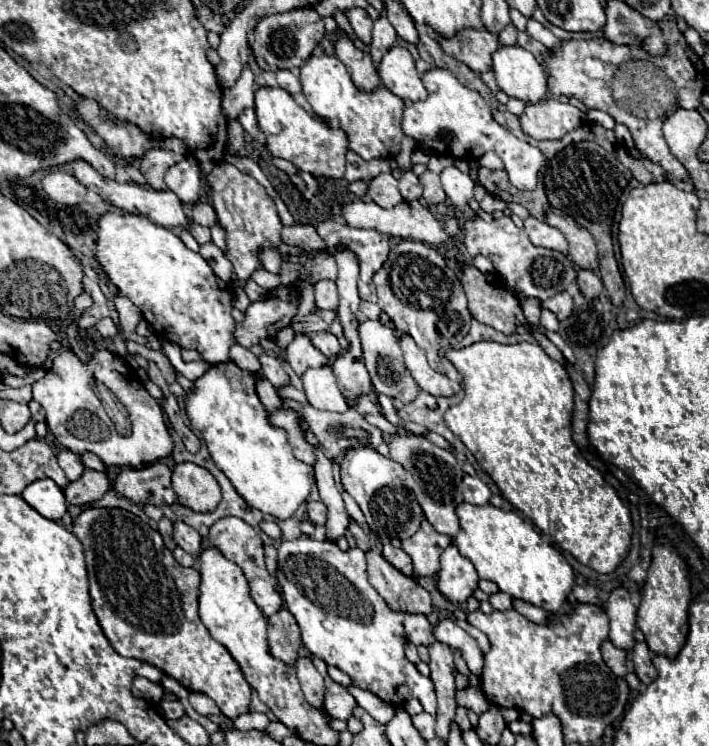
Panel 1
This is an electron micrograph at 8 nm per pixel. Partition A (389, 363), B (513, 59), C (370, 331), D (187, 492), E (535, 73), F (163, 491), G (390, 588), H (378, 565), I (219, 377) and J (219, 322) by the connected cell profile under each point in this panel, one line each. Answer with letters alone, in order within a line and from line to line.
A C
B E
D
F
G H
I
J

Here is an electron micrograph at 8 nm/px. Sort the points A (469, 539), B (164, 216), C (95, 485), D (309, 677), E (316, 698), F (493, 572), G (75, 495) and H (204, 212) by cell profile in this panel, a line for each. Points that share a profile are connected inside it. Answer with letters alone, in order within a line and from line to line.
A F
B
C G
D E
H

